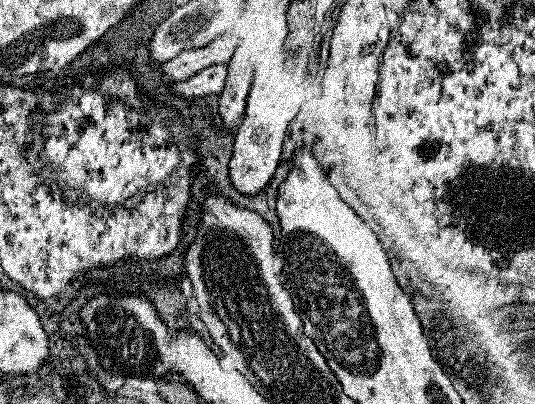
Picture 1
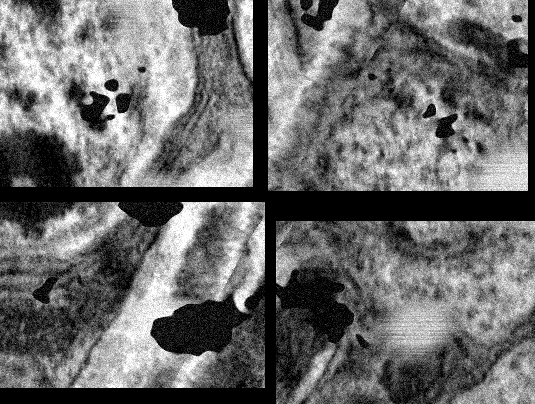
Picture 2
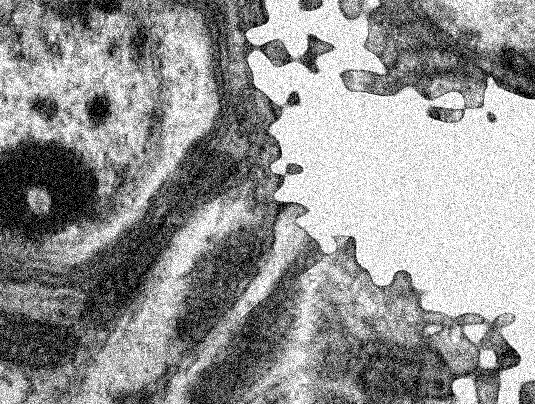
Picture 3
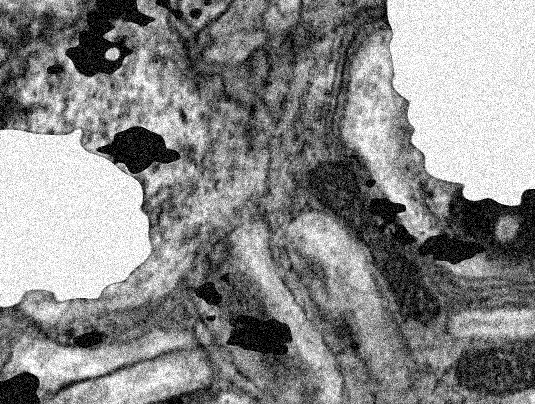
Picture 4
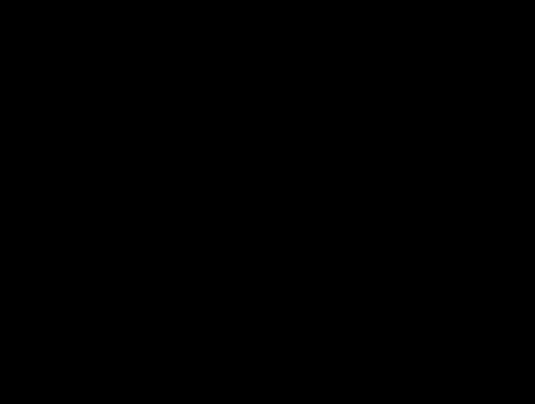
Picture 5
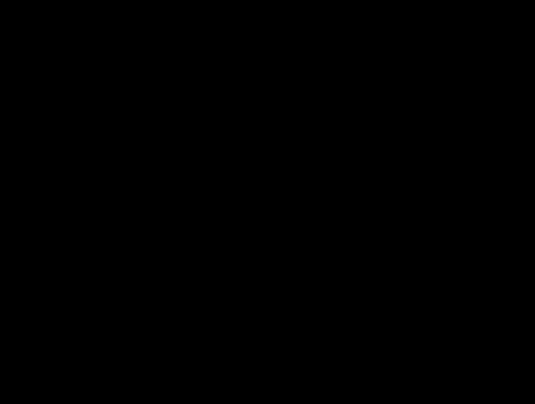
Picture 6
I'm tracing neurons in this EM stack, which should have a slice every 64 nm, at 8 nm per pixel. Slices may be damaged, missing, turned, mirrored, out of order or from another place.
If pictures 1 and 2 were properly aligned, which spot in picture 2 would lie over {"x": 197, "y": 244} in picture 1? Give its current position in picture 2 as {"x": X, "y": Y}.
{"x": 340, "y": 276}

